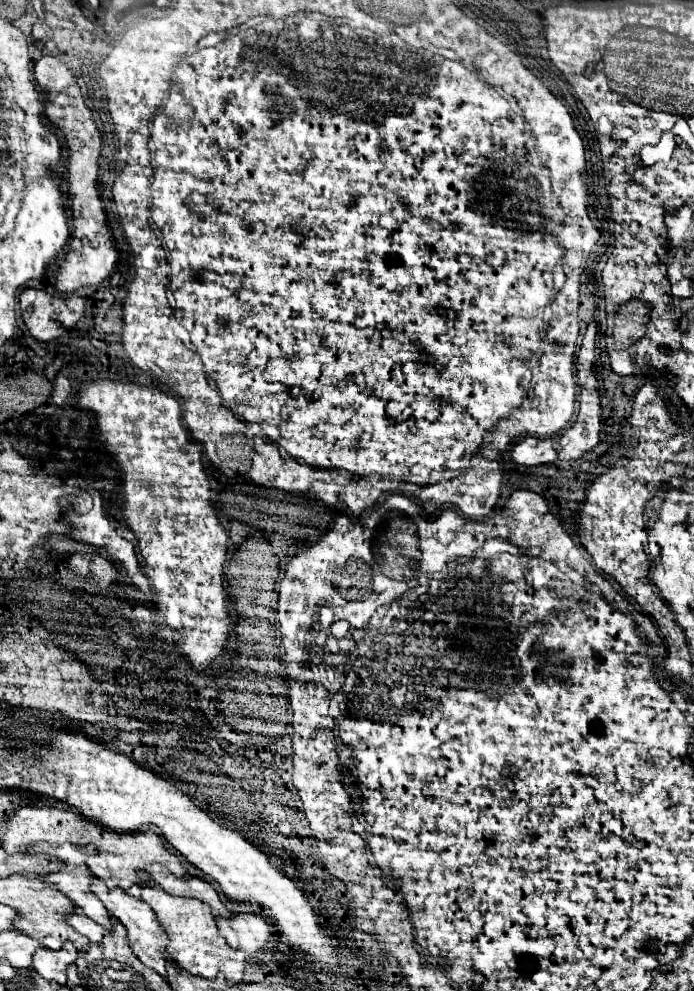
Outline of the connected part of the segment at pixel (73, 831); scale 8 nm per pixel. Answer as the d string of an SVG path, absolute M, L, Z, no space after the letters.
M22 806L16 810L12 820L8 822L8 828L4 832L4 850L8 854L30 854L30 846L38 842L46 842L52 846L60 846L64 842L70 844L84 844L86 842L86 822L68 810L48 808L48 806Z

